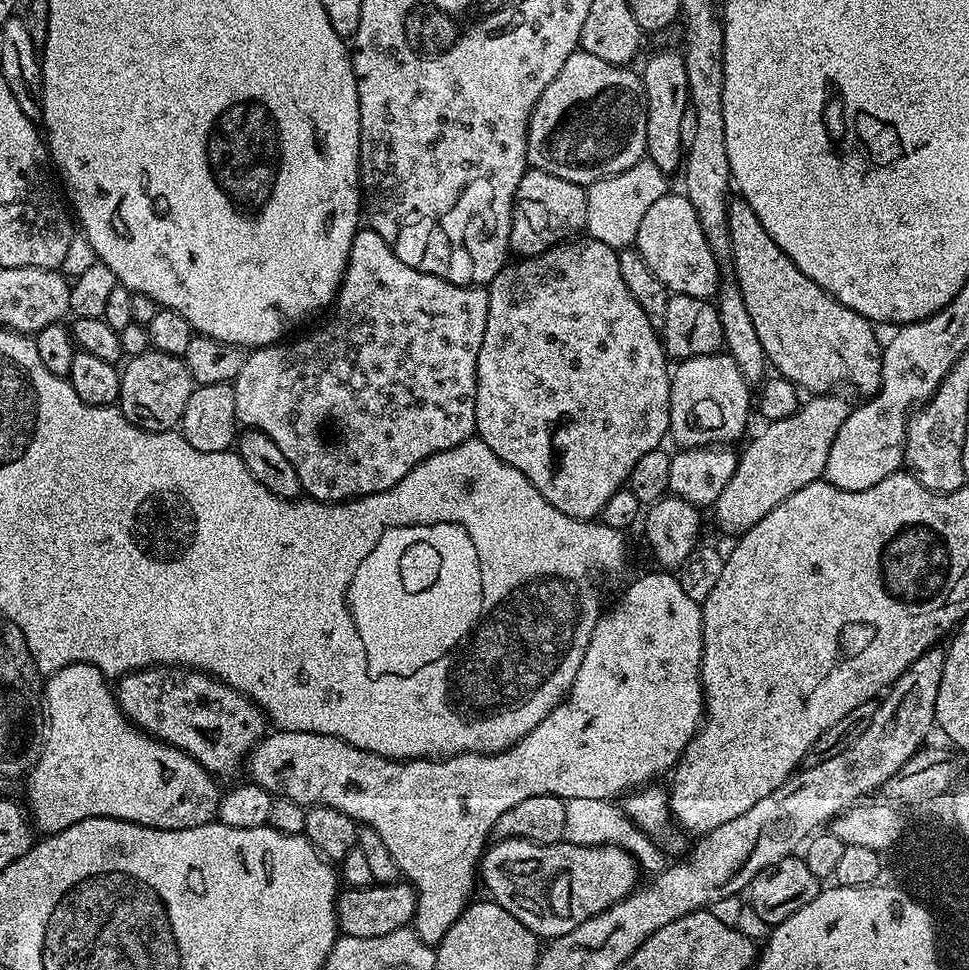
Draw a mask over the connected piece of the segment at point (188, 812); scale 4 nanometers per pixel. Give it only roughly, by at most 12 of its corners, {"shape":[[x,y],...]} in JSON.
{"shape":[[104,673],[45,679],[35,831],[186,830],[221,789],[136,727]]}

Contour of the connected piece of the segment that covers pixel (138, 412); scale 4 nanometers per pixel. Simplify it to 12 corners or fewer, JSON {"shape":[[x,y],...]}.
{"shape":[[149,350],[120,372],[118,407],[173,431],[194,387],[183,359]]}

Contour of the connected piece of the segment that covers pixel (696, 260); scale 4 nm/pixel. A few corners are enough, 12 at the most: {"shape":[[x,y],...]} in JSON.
{"shape":[[665,194],[634,247],[669,293],[715,297],[721,261],[687,196]]}

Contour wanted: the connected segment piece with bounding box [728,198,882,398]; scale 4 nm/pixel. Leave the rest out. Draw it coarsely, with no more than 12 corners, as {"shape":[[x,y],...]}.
{"shape":[[744,199],[732,271],[765,361],[808,394],[882,382],[872,321],[806,278]]}

